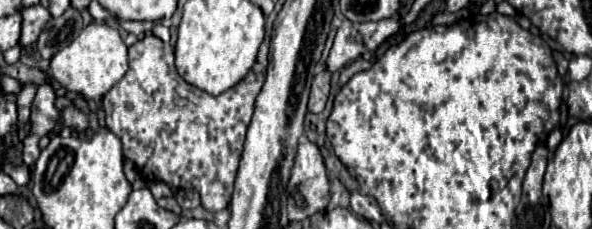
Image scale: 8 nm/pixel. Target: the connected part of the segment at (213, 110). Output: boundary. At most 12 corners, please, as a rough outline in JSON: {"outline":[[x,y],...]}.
{"outline":[[145,34],[103,96],[147,180],[225,210],[261,90],[211,96]]}

